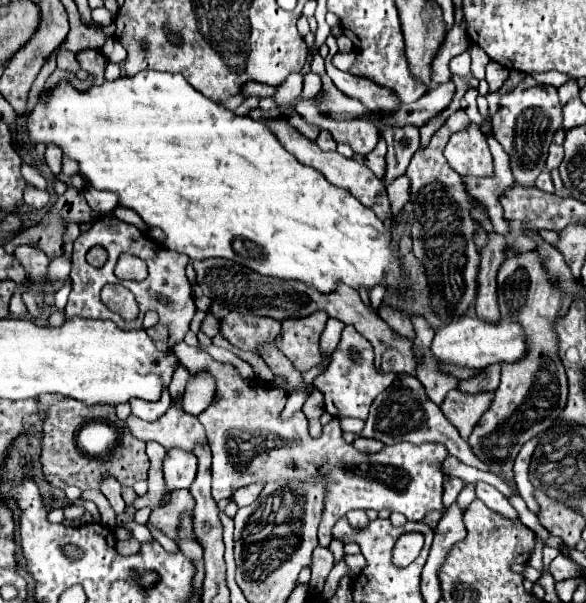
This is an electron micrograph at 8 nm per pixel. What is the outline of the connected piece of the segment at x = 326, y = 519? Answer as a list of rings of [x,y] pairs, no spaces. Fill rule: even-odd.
[[[177,342],[173,346],[175,356],[179,358],[181,366],[187,370],[213,370],[213,376],[217,378],[217,392],[221,398],[215,398],[209,404],[209,410],[201,414],[199,422],[205,426],[205,434],[209,440],[209,446],[213,450],[213,498],[229,500],[235,490],[245,488],[253,482],[277,482],[277,480],[295,480],[295,482],[313,482],[317,474],[325,476],[325,504],[323,514],[318,527],[319,546],[329,546],[332,541],[333,524],[345,516],[349,510],[363,508],[363,510],[391,510],[401,512],[407,516],[407,520],[421,520],[429,510],[443,510],[443,477],[441,464],[449,456],[447,448],[443,444],[425,442],[425,444],[409,444],[409,442],[397,442],[393,446],[385,446],[379,454],[363,454],[355,450],[351,444],[347,444],[341,436],[341,428],[337,426],[337,420],[333,418],[329,424],[323,426],[323,432],[319,438],[313,438],[307,430],[307,418],[299,410],[289,420],[281,418],[281,412],[287,402],[287,392],[279,388],[275,382],[259,382],[257,378],[245,380],[241,378],[239,370],[233,364],[223,364],[211,358],[207,352],[187,346],[185,342]]]

